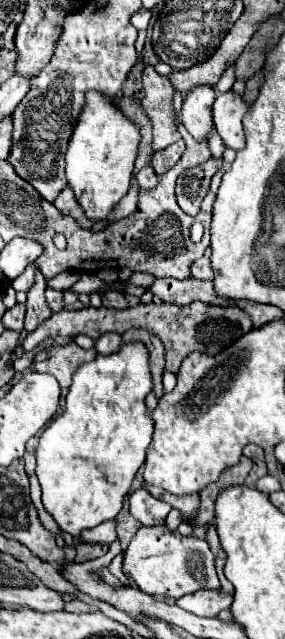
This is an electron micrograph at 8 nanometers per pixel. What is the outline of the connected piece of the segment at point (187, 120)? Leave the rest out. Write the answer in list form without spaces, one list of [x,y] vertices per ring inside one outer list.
[[[196,86],[194,92],[188,92],[182,104],[180,122],[194,136],[194,140],[202,142],[212,132],[212,104],[214,104],[214,88]]]

